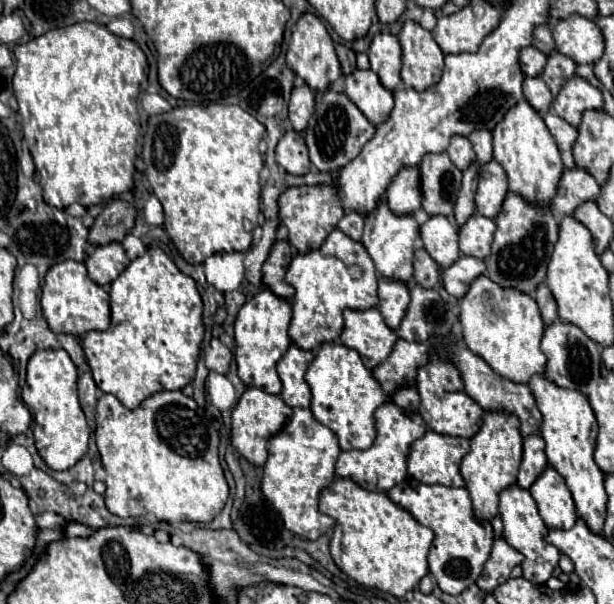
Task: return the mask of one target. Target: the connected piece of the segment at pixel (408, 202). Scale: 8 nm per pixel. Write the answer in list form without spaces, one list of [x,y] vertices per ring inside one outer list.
[[[406,167],[398,173],[398,179],[390,183],[386,193],[386,203],[396,215],[412,215],[420,209],[422,193],[418,187],[418,167]]]

